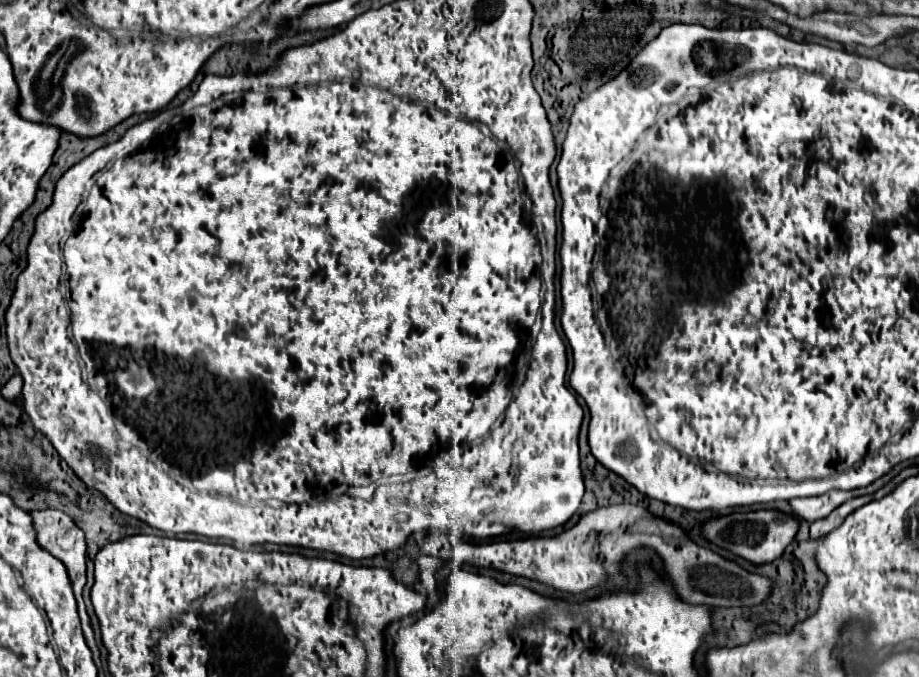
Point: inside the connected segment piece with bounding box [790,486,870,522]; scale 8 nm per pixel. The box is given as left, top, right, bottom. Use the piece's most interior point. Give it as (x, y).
(810, 509)

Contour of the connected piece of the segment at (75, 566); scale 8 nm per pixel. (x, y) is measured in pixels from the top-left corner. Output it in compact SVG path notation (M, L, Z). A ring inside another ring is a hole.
M48 508L48 510L38 510L38 512L34 510L34 512L30 512L30 516L32 516L32 522L34 522L34 530L36 530L36 540L38 540L38 544L40 544L46 552L50 552L52 556L60 558L60 562L66 566L68 576L70 576L70 582L72 582L72 588L74 588L74 596L76 596L77 610L83 635L86 636L86 644L90 646L90 650L94 652L94 656L100 656L100 650L98 650L98 646L96 646L94 632L82 596L84 584L86 584L86 542L84 542L84 532L70 520L70 516L66 516L62 510L50 510L50 508Z

